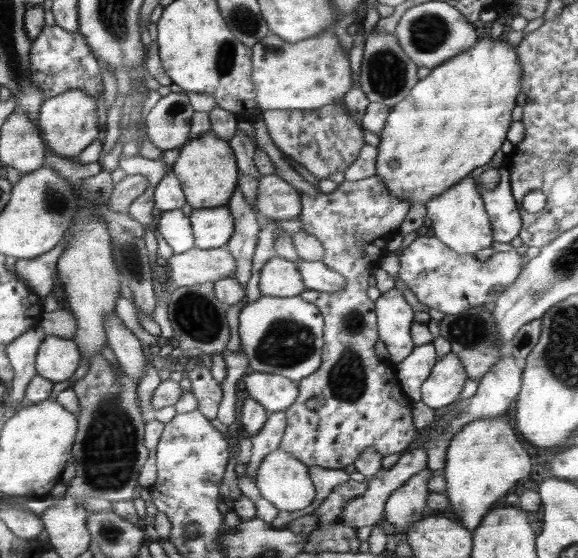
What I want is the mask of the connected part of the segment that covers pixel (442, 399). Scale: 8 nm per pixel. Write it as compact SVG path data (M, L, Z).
M456 355L440 359L422 383L421 401L435 410L460 401L462 389L469 377Z

